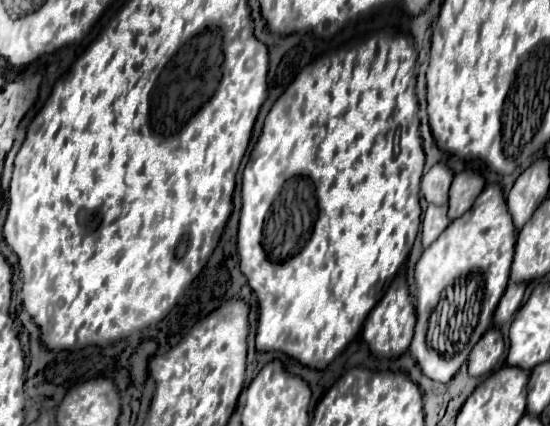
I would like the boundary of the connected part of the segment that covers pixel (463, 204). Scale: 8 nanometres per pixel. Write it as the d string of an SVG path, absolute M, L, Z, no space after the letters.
M463 170L455 174L455 180L449 190L449 218L457 218L465 214L479 192L485 188L485 180L479 170Z

